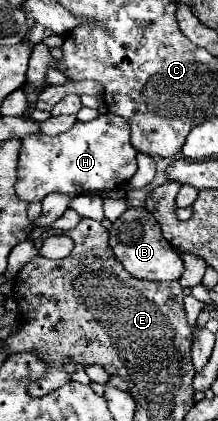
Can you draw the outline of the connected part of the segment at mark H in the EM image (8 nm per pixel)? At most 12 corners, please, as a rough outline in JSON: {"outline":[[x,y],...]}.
{"outline":[[115,114],[31,134],[17,196],[111,190],[137,150]]}

